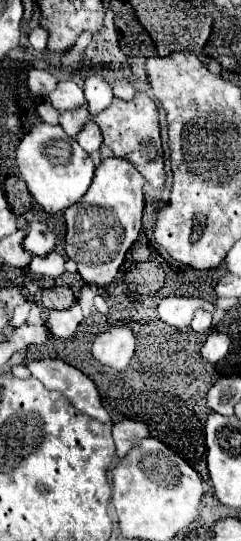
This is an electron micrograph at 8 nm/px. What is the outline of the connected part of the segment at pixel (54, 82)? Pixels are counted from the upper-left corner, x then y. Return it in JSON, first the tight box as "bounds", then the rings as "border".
{"bounds":[28,70,58,96],"border":[[[30,70],[28,72],[28,88],[38,96],[48,96],[54,86],[58,86],[58,78],[46,70]]]}

